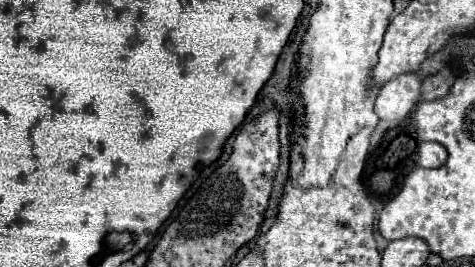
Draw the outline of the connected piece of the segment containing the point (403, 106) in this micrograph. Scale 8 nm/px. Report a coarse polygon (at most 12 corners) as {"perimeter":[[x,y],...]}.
{"perimeter":[[414,72],[388,80],[376,98],[382,120],[402,120],[420,96]]}

